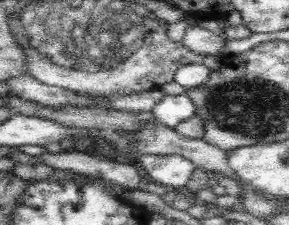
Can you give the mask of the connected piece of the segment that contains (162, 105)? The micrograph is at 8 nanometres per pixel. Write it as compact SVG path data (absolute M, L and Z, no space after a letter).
M184 93L177 96L165 95L150 110L154 122L174 129L177 124L194 116L194 105Z

